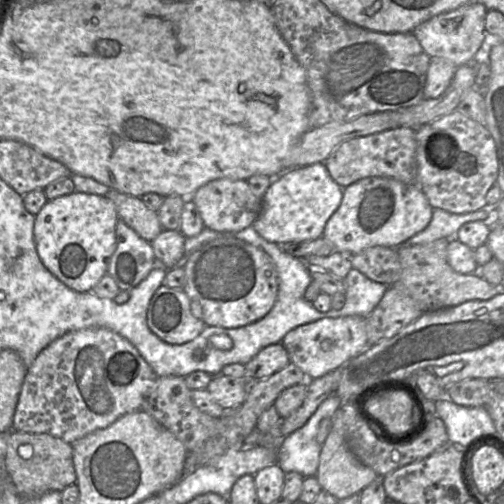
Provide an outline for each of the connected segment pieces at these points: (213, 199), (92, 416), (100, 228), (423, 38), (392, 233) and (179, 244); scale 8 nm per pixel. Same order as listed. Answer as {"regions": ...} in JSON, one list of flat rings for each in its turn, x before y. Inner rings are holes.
{"regions":[[[228,178,212,180,198,190,191,198,197,207,204,227,221,233,237,233,252,226,260,211,262,198,256,196,246,180]],[[106,328,72,331,51,342,36,357,24,378,12,431,47,433,66,443,111,425,121,416,141,409,146,392,158,376,126,338]],[[74,191,48,200,35,215,34,240,44,266,62,283,76,292,92,292,95,285,107,274,116,249,118,213,113,201,106,195]],[[479,1,460,6,452,11,438,14,419,24,412,34,430,57,445,58,456,67,474,62,486,52,489,38,485,31,487,9]],[[367,177,343,189,340,205,328,219,322,236,332,244,334,251,348,256,373,246,398,248,406,240,422,231,431,221,431,217,432,207,417,184,407,185,388,177]],[[162,229,150,243,156,263,166,269,177,266,183,257,185,237,178,230]]]}

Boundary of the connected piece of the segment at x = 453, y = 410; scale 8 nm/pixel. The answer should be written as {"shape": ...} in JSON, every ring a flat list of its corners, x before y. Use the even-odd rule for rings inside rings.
{"shape":[[450,399,435,402,436,415,446,426,449,441,464,446,474,437,487,432,496,432,489,411,484,406,465,407]]}

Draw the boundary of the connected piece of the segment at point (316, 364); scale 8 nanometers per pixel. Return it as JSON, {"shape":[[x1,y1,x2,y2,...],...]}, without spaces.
{"shape":[[361,316,322,318,290,330,283,337,281,344,287,350,290,362,299,367,307,379,319,378,366,350,368,338,365,318]]}

